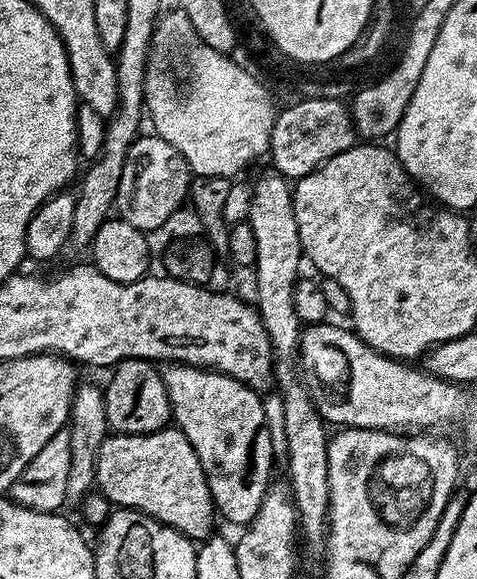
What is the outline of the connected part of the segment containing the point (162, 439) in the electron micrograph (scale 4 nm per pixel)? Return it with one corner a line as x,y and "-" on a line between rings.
172,425
149,435
109,434
98,449
96,487
117,508
140,511
193,541
209,538
218,520
198,453

